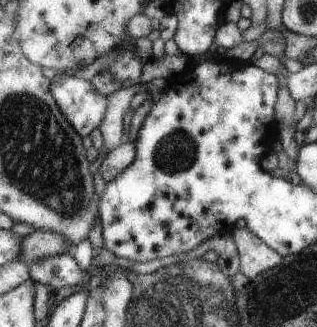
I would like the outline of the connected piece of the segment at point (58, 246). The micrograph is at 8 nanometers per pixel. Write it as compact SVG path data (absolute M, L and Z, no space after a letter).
M46 228L34 231L32 235L23 237L20 260L29 264L34 260L41 260L60 254L73 254L74 247L58 232Z

